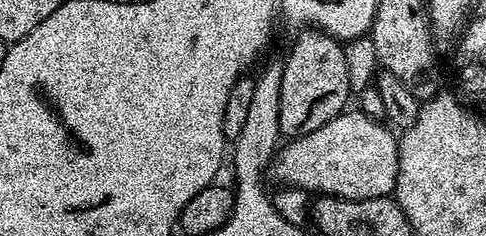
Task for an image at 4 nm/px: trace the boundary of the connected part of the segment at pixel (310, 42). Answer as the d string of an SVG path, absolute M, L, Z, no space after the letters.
M315 28L299 31L296 43L288 58L283 59L282 108L278 112L280 133L285 139L301 138L314 128L322 128L330 120L345 113L349 105L348 94L352 90L350 76L346 68L344 46L337 39Z

